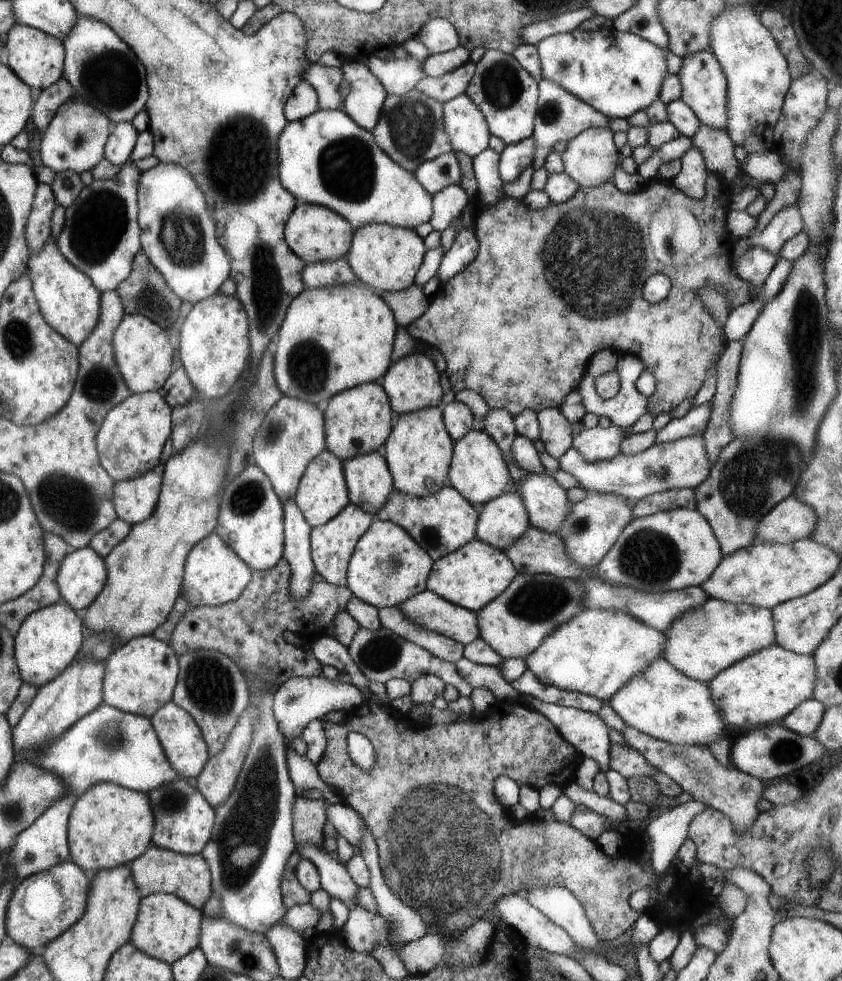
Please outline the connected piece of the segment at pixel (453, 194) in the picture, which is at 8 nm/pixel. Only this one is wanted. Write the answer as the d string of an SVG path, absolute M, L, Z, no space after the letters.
M460 185L443 188L433 195L433 215L430 220L433 230L446 230L454 220L460 218L469 202L468 194Z

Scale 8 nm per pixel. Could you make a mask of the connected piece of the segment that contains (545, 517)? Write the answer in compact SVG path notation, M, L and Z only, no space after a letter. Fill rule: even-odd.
M528 473L522 482L514 485L512 481L510 489L520 494L530 525L544 532L558 534L560 522L574 506L566 496L566 489L548 473Z

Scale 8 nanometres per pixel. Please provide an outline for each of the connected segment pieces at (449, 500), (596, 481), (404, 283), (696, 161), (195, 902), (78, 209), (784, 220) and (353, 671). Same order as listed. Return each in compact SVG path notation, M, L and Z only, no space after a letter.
M444 485L436 494L430 494L426 498L410 496L410 494L394 489L390 498L386 500L386 504L378 510L375 518L390 521L405 528L435 561L477 538L478 513L477 506L470 504L454 488Z
M704 432L666 444L655 444L640 454L632 456L626 456L624 453L616 454L612 459L598 460L594 464L586 462L582 454L572 446L558 459L558 462L566 474L572 474L578 480L578 484L591 493L620 494L634 500L672 488L695 489L708 476L711 468L706 458Z
M366 224L353 232L346 256L357 280L377 292L404 290L414 284L414 277L424 260L427 250L423 238L415 230L389 224Z
M692 145L680 161L680 172L671 180L672 184L694 200L702 200L706 194L706 161L704 154Z
M151 844L142 856L139 856L130 863L130 872L132 872L132 878L134 878L136 888L138 888L138 892L140 892L142 897L156 893L173 894L176 898L184 900L184 902L187 902L190 906L202 910L204 903L212 896L211 872L202 853L185 855L184 853L177 853L173 850L158 848Z
M128 160L116 176L84 185L76 202L65 208L65 221L56 242L62 256L79 268L101 292L115 291L132 272L132 262L140 252L138 182L143 171Z
M797 205L782 208L778 214L774 214L774 218L767 223L766 228L762 232L758 232L756 236L752 236L752 238L747 240L736 240L731 271L734 274L734 260L738 260L753 246L762 246L770 254L779 257L782 244L800 234L803 228L802 215Z
M322 635L315 640L311 640L308 646L312 656L323 665L329 664L339 672L348 673L352 677L353 684L357 687L364 688L367 686L367 680L356 666L354 660L352 660L347 647L338 642L338 640Z

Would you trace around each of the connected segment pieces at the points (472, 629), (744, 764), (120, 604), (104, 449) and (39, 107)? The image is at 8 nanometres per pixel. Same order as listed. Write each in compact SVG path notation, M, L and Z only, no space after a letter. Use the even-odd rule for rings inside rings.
M426 589L396 604L406 618L430 632L438 632L464 645L480 637L478 614Z
M778 722L756 726L740 738L736 739L730 747L729 758L734 768L758 777L760 780L774 780L784 778L826 754L826 748L813 737L802 736L792 732Z
M201 433L194 442L190 442L190 444L188 444L184 450L180 450L178 454L172 454L167 462L165 462L166 468L164 468L164 474L162 474L162 486L156 510L152 512L152 516L149 516L146 520L142 520L142 522L132 525L132 528L126 535L126 538L124 538L120 544L116 544L116 546L112 548L112 552L104 558L106 568L108 568L108 578L106 578L106 584L104 584L102 592L96 596L96 600L93 600L92 604L81 613L86 634L110 632L118 644L126 644L126 642L130 642L130 640L132 640L132 638L136 638L136 636L146 636L146 634L152 635L156 628L158 628L158 626L168 618L170 612L172 612L174 603L176 602L178 595L181 594L184 564L186 564L186 556L188 556L188 552L194 548L194 545L197 542L204 540L204 538L215 532L215 526L217 524L219 513L219 504L223 490L222 482L224 482L224 478L226 478L226 470L228 470L228 461L230 460L230 444L228 444L228 442L224 442L221 435L216 436L216 438L220 438L220 440L218 440L218 442L214 442L214 444L212 444L212 442L208 442L208 438L204 440L202 436L204 436L204 434Z
M159 391L134 393L111 408L98 434L96 450L102 468L115 481L134 479L158 466L166 440L172 432L172 407Z
M64 77L59 78L54 84L43 88L38 100L33 105L32 120L34 125L42 132L48 126L48 123L56 110L74 97L72 85Z

